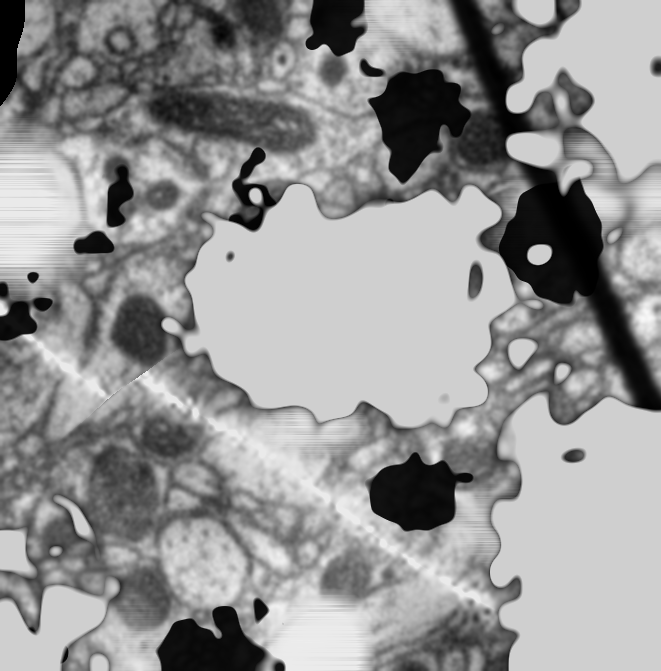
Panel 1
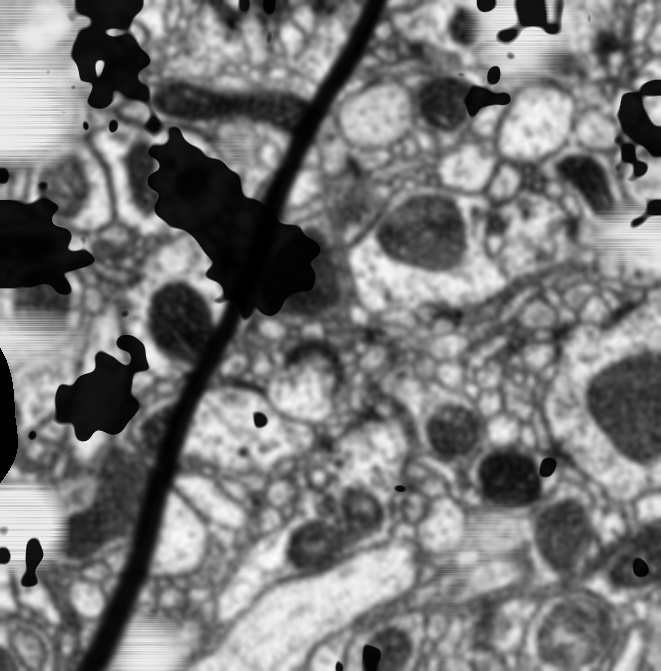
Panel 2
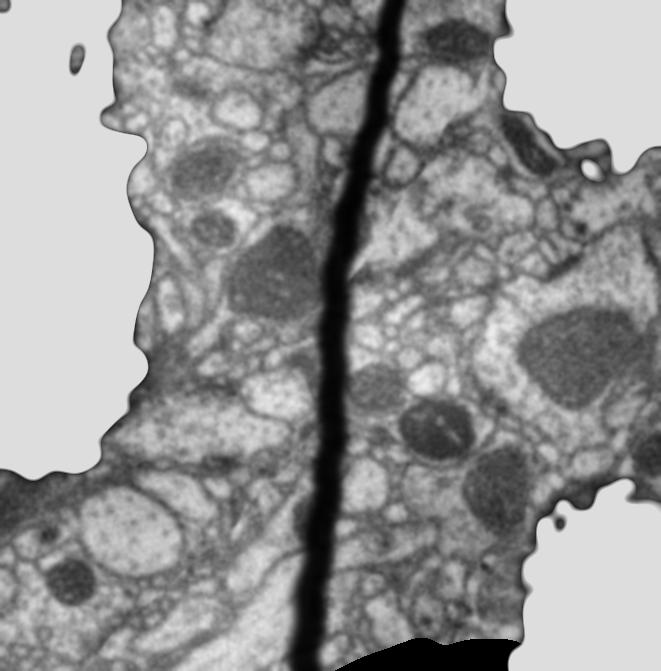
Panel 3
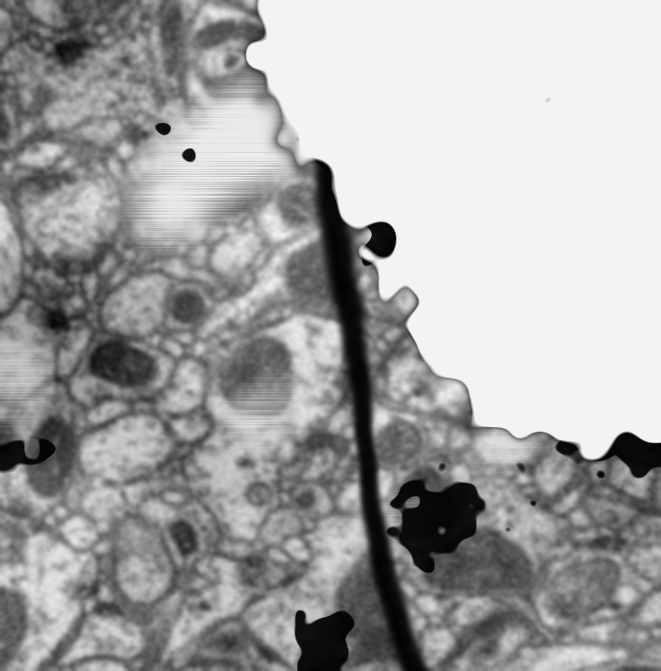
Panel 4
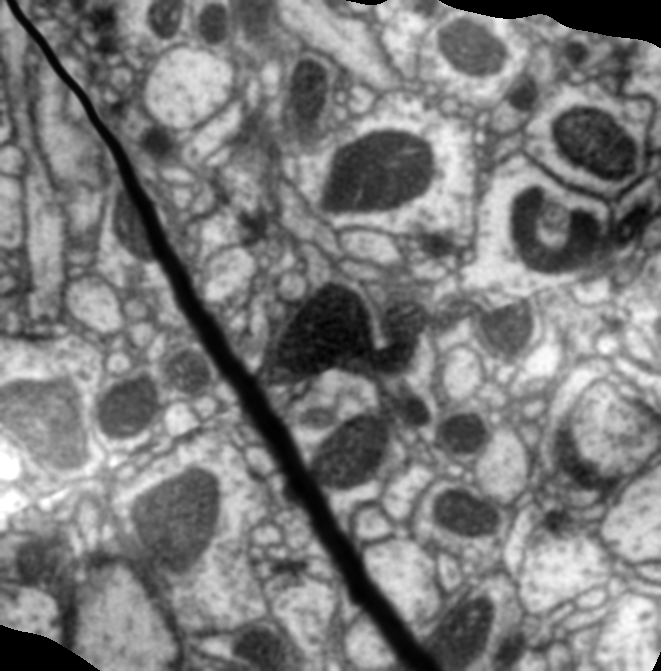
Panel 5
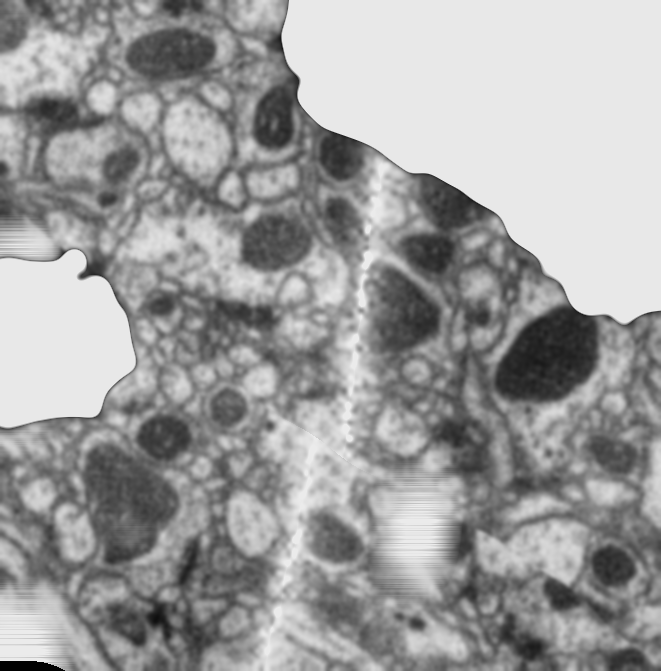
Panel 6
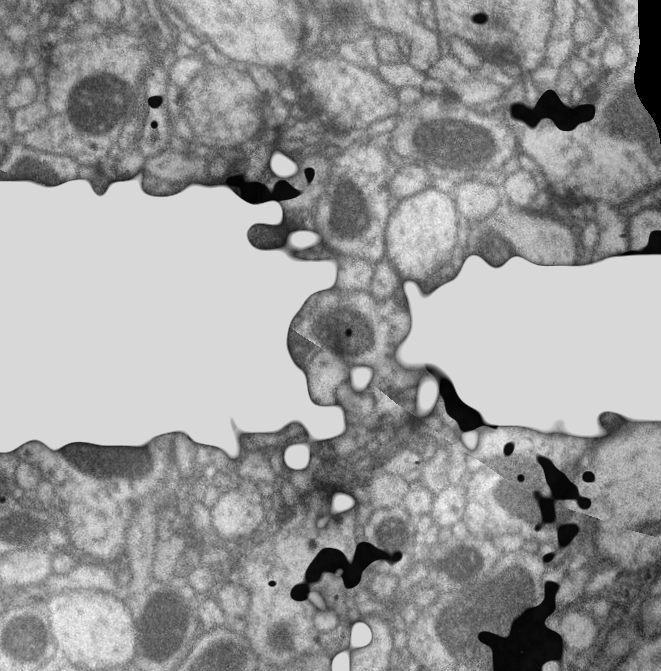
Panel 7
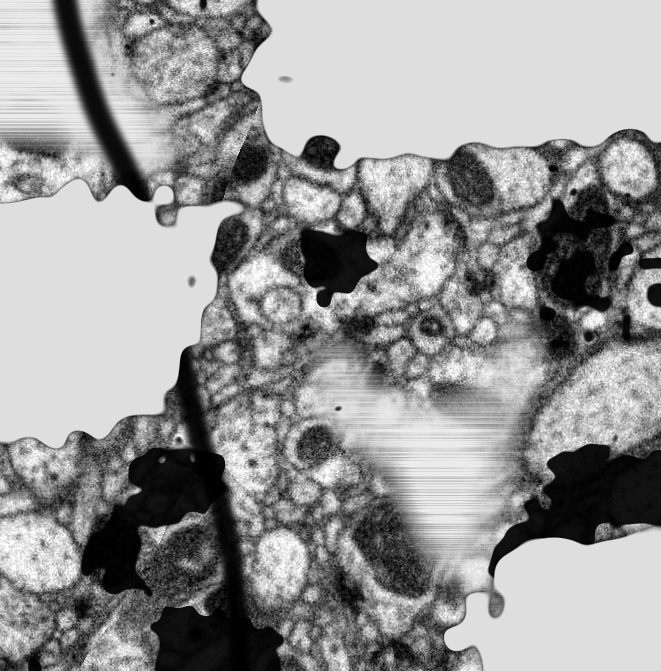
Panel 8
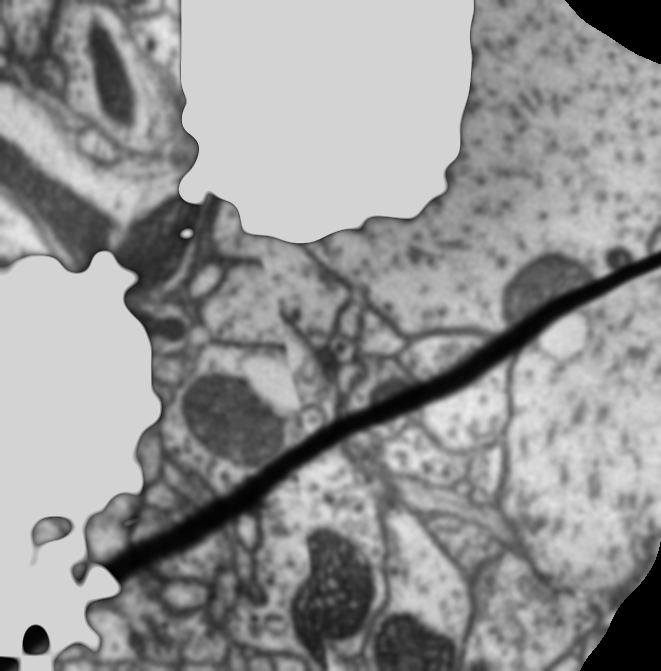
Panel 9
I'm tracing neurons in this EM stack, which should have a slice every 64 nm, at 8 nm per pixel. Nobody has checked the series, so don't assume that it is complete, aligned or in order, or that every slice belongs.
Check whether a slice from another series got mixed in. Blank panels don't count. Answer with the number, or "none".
9

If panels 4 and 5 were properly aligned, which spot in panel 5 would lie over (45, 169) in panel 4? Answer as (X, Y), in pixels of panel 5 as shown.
(660, 408)

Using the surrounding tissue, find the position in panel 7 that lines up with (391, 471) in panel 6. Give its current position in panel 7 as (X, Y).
(249, 550)

